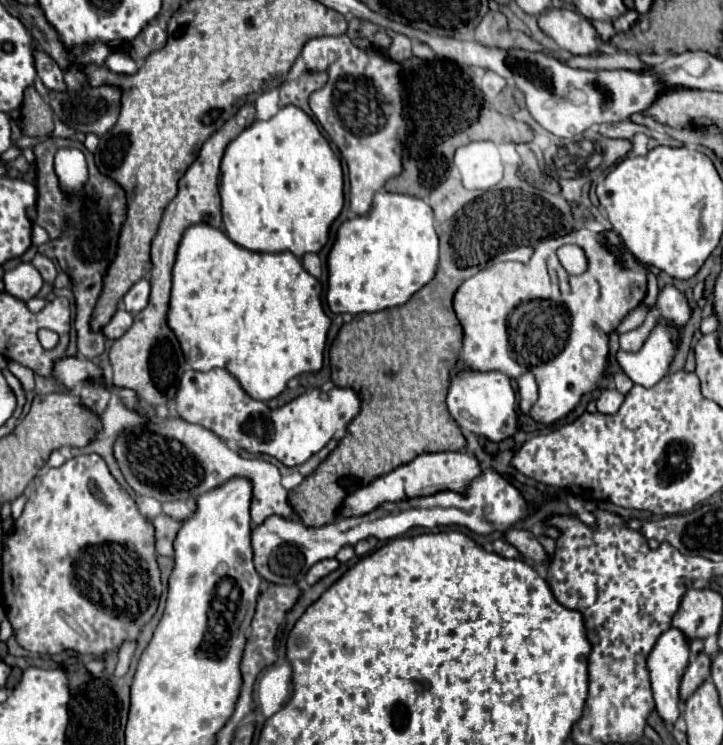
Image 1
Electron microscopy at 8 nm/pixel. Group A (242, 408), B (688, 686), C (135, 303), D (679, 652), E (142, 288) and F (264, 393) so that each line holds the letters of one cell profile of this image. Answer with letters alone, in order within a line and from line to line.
A
B
C E
D
F

